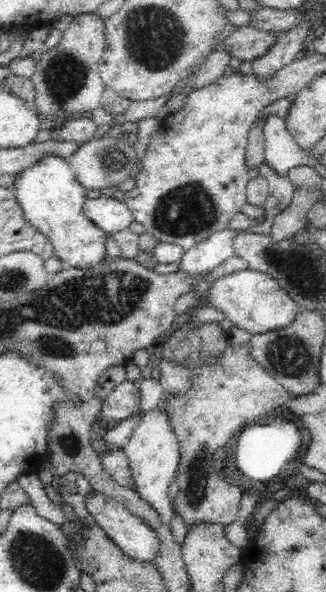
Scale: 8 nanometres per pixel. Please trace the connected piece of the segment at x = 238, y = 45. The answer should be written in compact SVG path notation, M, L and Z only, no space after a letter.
M247 26L230 33L218 47L225 50L231 57L251 61L265 55L275 39L277 39L277 33L260 31L255 27Z

